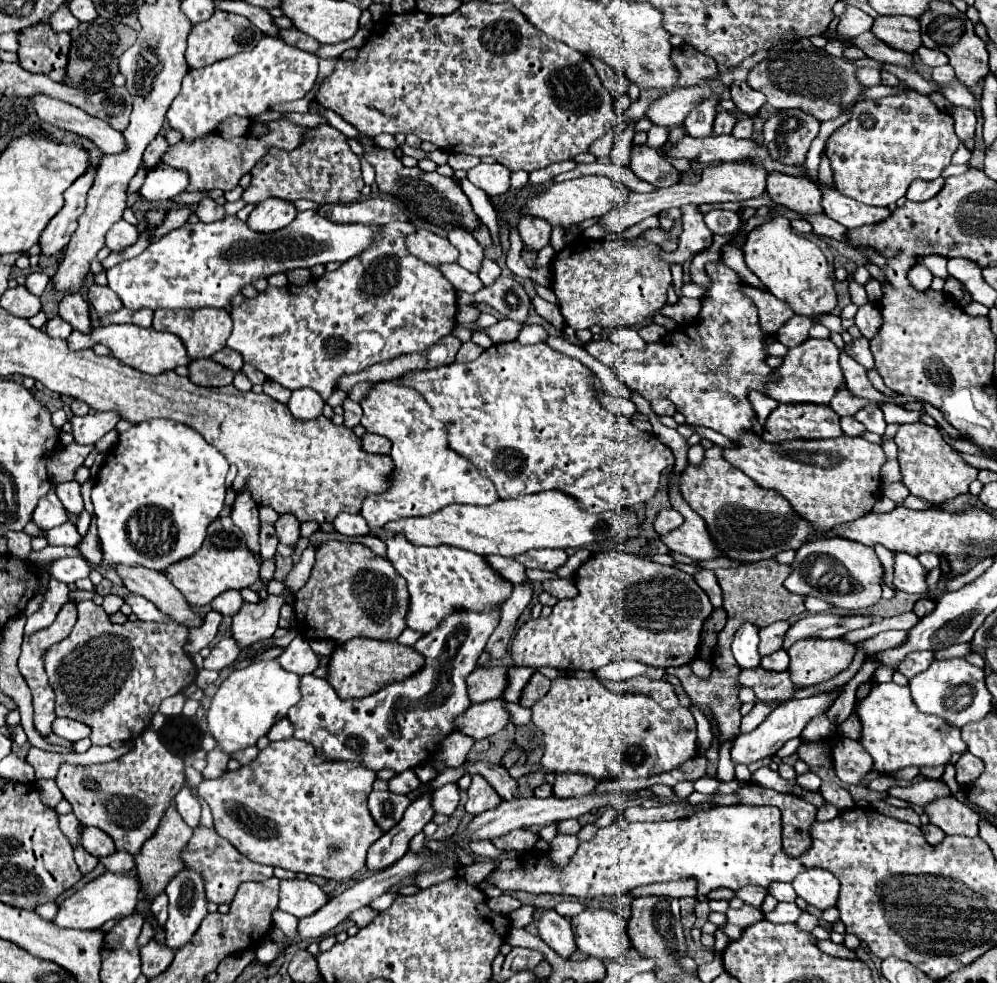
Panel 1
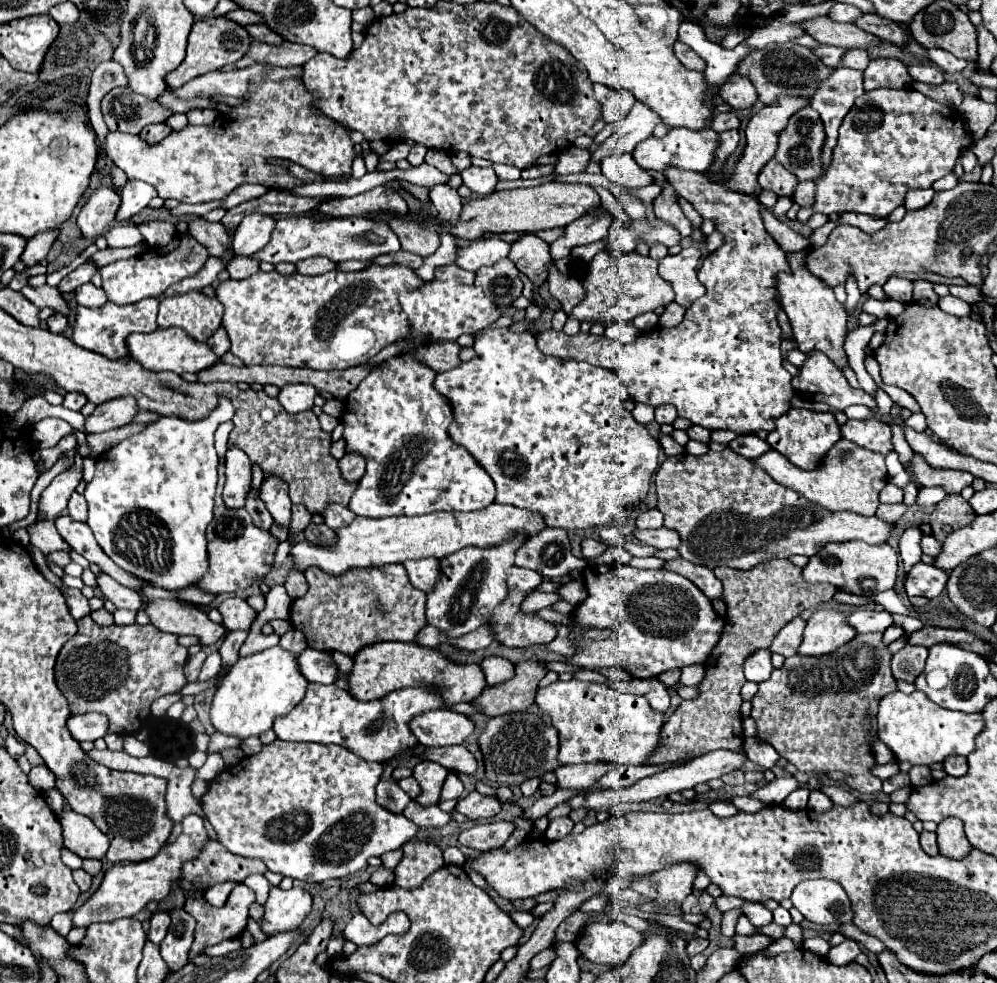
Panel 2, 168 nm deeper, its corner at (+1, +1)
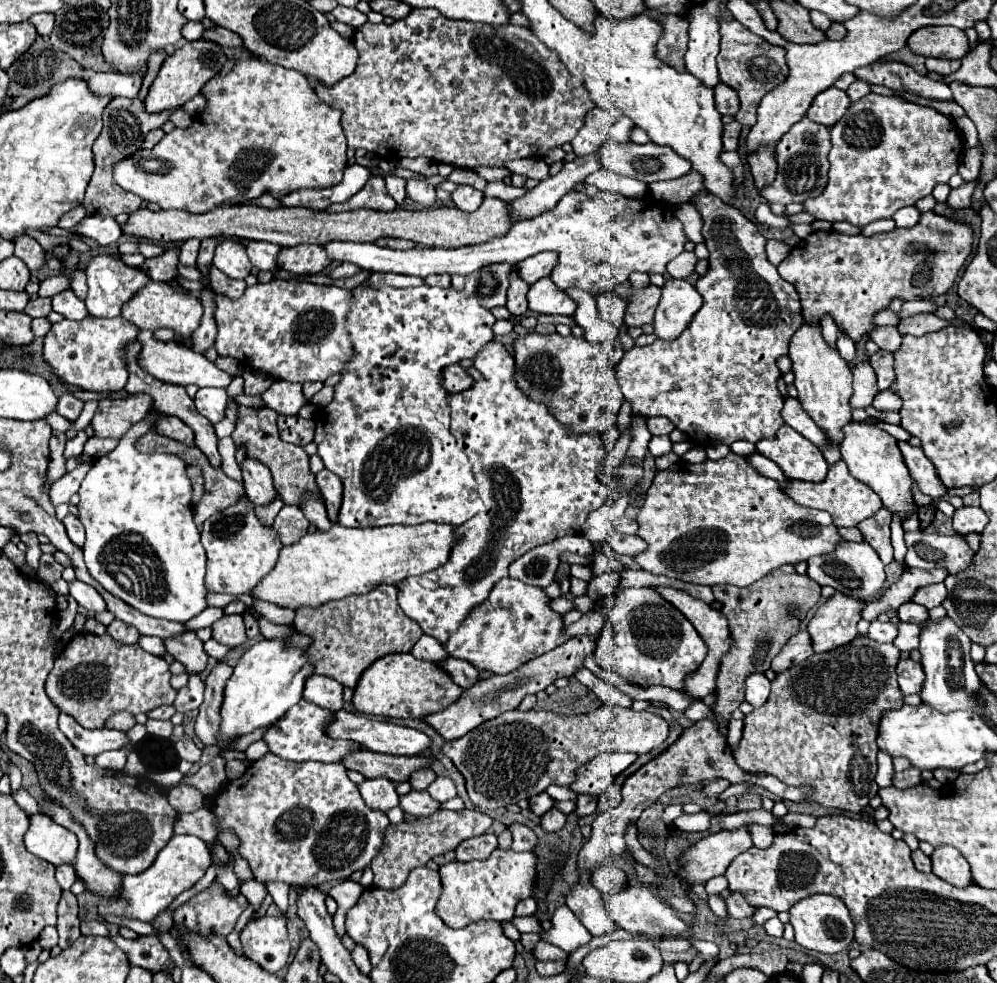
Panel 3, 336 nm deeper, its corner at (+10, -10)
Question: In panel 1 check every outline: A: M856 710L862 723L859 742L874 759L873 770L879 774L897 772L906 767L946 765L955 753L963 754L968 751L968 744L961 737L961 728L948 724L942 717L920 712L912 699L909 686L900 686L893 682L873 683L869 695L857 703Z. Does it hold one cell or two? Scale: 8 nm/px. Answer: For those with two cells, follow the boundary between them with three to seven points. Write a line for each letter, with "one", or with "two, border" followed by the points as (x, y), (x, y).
A: one

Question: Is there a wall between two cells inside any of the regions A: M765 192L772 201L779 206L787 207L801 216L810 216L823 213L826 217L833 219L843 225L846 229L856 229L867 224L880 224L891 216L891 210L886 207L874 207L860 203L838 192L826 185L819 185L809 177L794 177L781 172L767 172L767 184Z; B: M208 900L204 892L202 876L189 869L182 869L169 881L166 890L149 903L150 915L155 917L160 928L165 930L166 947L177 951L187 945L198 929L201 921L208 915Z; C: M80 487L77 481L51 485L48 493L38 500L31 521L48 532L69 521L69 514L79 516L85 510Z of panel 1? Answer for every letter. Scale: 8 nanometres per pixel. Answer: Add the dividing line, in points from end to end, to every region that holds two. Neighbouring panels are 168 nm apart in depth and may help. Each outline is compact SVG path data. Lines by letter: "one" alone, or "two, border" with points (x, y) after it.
A: two, border (819, 185), (820, 206), (823, 212)
B: two, border (165, 891), (168, 913), (164, 928)
C: two, border (55, 484), (55, 495), (69, 513)

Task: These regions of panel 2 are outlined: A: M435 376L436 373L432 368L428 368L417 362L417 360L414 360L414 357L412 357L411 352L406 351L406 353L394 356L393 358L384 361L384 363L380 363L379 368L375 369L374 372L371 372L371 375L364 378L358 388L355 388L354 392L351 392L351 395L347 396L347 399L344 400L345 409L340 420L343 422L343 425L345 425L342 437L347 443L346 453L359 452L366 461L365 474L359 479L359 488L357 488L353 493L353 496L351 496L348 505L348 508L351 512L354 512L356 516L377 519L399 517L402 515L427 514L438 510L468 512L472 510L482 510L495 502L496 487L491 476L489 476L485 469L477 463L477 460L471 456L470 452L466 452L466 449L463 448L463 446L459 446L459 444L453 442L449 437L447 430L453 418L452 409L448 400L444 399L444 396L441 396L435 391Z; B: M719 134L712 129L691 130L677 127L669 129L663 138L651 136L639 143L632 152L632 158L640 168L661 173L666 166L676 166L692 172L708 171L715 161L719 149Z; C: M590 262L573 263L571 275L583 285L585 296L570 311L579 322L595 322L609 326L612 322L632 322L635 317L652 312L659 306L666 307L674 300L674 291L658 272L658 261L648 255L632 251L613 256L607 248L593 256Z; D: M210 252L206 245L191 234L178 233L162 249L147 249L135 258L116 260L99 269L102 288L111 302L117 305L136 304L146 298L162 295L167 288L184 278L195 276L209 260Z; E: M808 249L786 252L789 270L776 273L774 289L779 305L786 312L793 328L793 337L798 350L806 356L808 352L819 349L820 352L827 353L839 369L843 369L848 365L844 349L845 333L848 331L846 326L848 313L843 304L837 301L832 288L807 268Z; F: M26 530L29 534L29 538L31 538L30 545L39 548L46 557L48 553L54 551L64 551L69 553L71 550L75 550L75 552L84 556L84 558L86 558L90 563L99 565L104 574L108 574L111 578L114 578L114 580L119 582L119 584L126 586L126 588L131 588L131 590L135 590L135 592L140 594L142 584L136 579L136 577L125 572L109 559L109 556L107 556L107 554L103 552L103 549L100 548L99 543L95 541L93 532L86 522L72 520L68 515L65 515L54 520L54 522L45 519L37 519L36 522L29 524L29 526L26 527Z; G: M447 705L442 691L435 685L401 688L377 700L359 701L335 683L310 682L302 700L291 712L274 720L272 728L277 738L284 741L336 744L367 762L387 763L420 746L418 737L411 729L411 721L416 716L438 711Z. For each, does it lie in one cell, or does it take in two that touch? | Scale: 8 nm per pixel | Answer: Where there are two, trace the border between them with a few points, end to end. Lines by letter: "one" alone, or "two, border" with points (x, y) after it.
A: one
B: one
C: one
D: one
E: one
F: two, border (54, 522), (60, 537), (72, 549)
G: one

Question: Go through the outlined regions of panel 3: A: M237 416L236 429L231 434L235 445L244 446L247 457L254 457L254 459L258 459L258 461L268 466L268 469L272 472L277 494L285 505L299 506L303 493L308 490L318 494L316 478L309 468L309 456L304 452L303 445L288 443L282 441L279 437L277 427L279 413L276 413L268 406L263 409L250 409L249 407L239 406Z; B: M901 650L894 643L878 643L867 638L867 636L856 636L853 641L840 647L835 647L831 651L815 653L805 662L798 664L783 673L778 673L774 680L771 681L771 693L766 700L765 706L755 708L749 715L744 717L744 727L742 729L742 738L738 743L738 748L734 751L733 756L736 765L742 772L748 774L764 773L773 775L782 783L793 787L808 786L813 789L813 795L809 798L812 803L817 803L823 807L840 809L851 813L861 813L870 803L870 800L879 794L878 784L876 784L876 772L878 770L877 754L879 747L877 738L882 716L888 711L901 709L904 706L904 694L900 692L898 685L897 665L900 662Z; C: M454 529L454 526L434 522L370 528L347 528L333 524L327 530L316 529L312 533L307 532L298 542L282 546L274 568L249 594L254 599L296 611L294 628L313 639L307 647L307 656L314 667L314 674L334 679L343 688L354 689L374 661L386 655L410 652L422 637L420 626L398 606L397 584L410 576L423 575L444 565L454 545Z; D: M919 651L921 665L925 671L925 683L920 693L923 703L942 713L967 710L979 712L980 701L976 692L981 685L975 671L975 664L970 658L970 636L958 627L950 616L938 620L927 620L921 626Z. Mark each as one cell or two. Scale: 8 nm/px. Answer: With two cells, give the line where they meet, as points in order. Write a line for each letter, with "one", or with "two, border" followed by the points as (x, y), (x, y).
A: one
B: one
C: two, border (396, 586), (382, 583), (368, 593), (351, 594), (314, 607), (301, 606), (296, 611)
D: one

